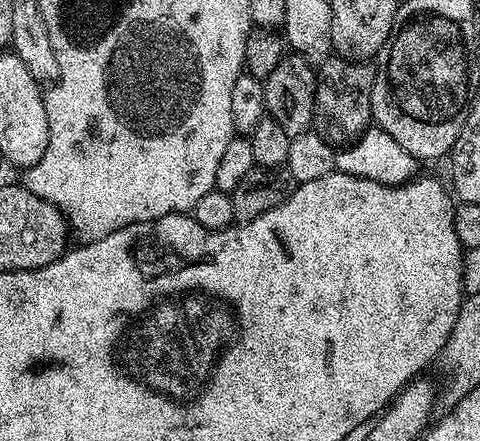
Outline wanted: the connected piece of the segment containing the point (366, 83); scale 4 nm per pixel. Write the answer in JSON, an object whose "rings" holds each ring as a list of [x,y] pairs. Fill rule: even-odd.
{"rings":[[[333,54],[319,65],[316,73],[313,128],[317,133],[328,144],[341,146],[366,132],[373,124],[371,90],[377,77],[376,67],[363,60],[345,60]]]}

